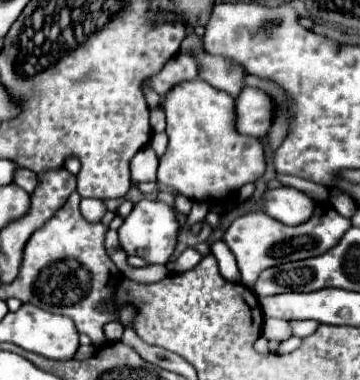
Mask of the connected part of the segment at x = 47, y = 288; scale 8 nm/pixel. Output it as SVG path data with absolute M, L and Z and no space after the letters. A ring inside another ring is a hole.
M72 193L70 199L64 203L64 207L60 207L56 211L56 215L38 231L32 233L32 237L26 243L24 249L24 261L18 273L18 283L20 289L26 297L16 297L22 303L32 303L38 305L50 313L60 313L70 317L76 323L76 329L80 333L86 333L92 343L96 347L104 345L104 325L110 321L116 321L114 313L100 313L96 309L98 303L106 303L112 293L116 291L118 283L120 283L120 271L116 269L116 265L110 261L106 249L104 249L104 233L108 227L104 227L102 223L88 223L82 213L80 213L80 195Z

